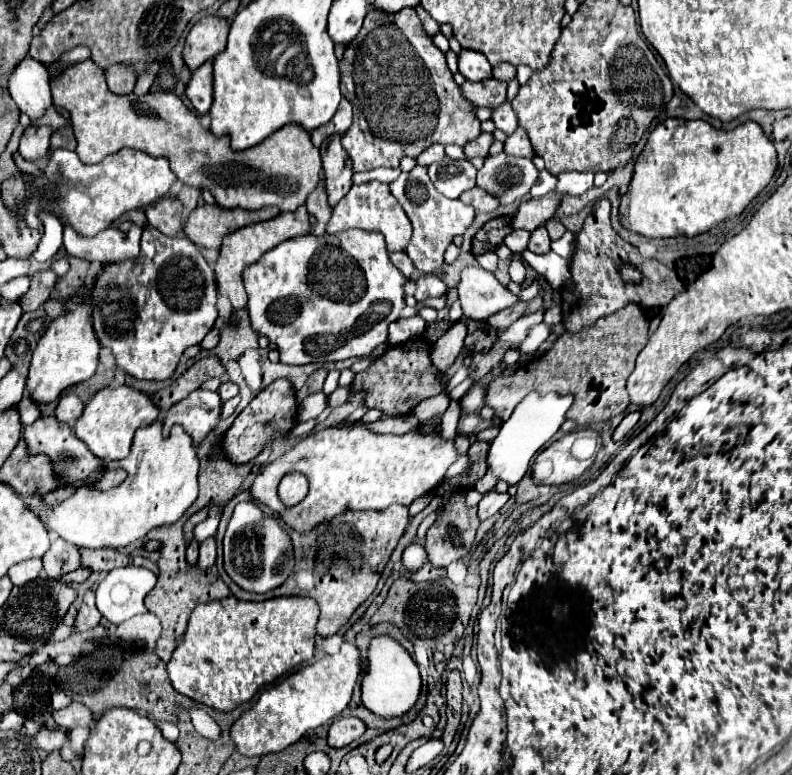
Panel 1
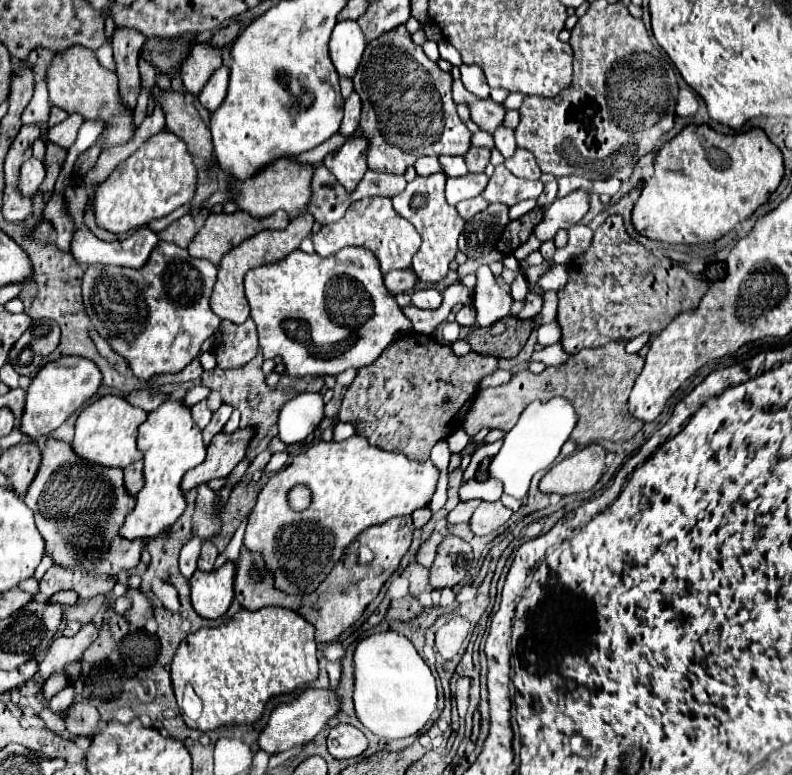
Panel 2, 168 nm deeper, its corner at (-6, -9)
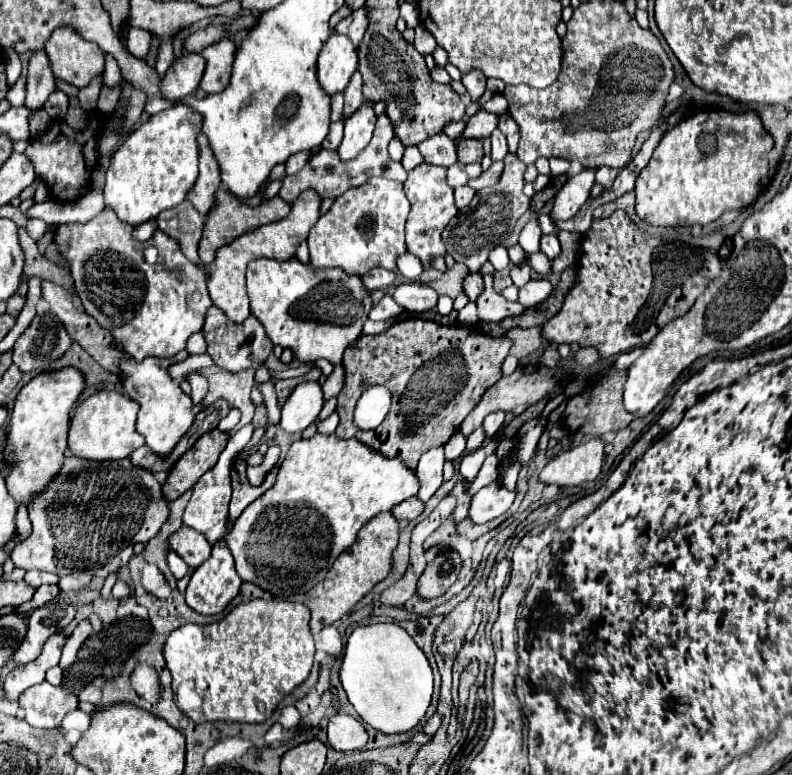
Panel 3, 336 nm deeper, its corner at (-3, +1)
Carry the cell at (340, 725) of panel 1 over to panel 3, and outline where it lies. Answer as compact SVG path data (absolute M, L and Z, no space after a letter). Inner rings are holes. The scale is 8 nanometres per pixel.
M337 713L329 719L327 735L329 735L329 745L335 751L363 749L369 739L363 723L351 715L345 715L345 713Z

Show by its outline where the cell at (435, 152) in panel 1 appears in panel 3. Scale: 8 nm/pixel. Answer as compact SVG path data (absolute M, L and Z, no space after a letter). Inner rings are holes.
M407 147L405 153L403 153L403 159L401 159L401 165L405 171L411 171L413 167L421 165L423 163L423 155L419 153L417 147Z

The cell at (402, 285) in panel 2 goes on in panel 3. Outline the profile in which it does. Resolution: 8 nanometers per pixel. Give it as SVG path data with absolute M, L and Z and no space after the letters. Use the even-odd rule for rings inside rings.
M375 267L371 271L367 271L367 275L363 275L363 287L367 287L367 291L377 291L377 289L387 289L389 285L393 285L397 273L395 271L387 271L381 267Z

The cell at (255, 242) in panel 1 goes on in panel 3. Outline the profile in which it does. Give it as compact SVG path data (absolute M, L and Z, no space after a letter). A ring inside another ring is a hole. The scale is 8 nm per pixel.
M303 191L299 195L299 199L293 203L293 209L289 213L289 217L285 217L283 221L271 223L271 225L263 225L251 233L245 233L241 237L237 237L233 243L221 247L217 251L217 257L211 265L211 273L207 279L207 289L209 295L213 299L213 303L233 321L233 323L243 323L251 311L249 311L249 297L247 297L247 289L245 289L245 269L247 263L253 259L277 259L277 261L287 261L295 257L295 251L299 247L301 241L307 239L309 229L313 227L313 223L317 223L317 219L321 217L319 209L321 209L321 197L317 191Z

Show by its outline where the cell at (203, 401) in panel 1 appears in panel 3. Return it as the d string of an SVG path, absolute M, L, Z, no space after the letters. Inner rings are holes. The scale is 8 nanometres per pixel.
M195 371L187 373L187 375L185 375L185 379L187 379L187 381L189 381L189 385L191 385L191 399L193 399L193 403L195 403L195 405L199 405L199 403L203 401L205 393L207 393L207 379L205 379L203 375L195 373Z

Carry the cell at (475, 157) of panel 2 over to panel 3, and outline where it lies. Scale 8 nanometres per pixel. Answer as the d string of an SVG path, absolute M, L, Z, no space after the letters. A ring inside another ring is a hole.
M461 139L457 145L457 159L461 163L481 163L483 143L479 139Z

